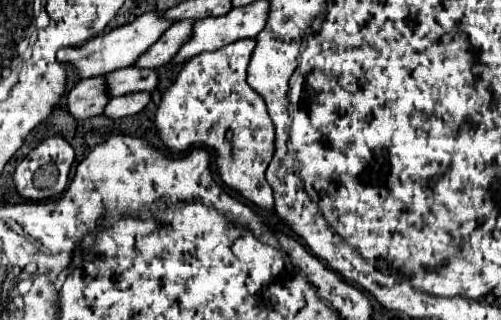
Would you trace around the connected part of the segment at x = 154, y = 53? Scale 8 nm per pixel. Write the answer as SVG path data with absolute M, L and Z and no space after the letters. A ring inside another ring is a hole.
M194 19L176 21L168 31L164 31L164 35L158 39L158 43L154 47L150 47L136 61L136 65L140 65L140 67L162 67L162 65L166 65L170 59L174 59L178 49L192 37L192 29L194 29Z

